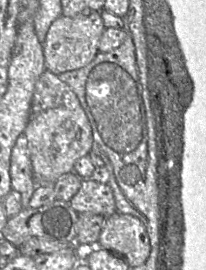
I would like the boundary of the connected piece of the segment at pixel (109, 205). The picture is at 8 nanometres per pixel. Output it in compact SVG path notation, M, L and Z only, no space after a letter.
M90 178L82 180L80 189L69 203L78 214L92 213L106 218L117 212L110 186Z

